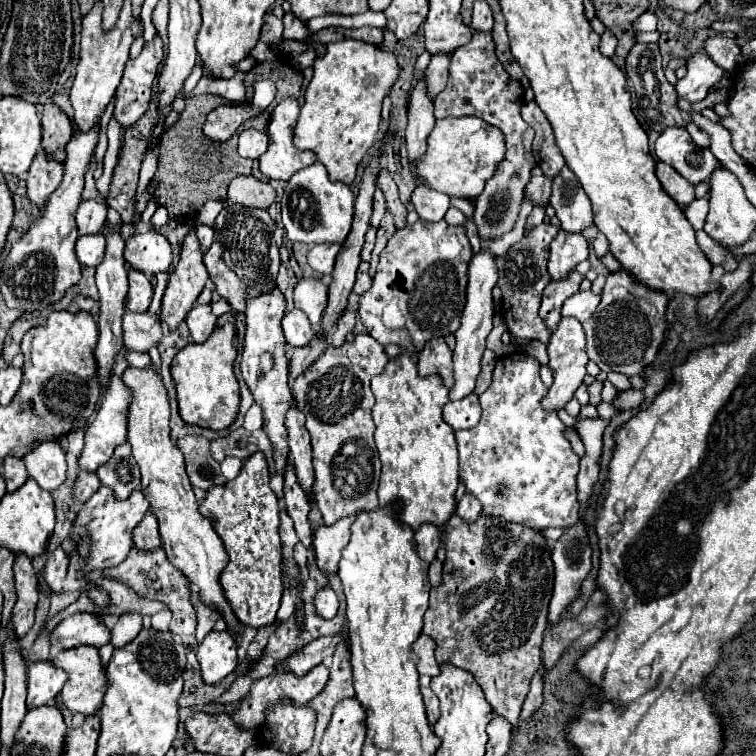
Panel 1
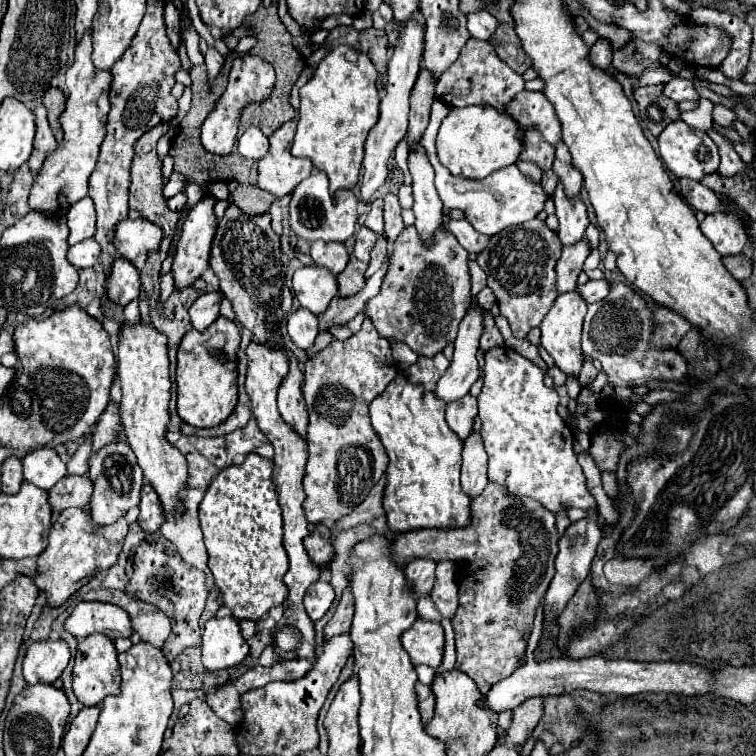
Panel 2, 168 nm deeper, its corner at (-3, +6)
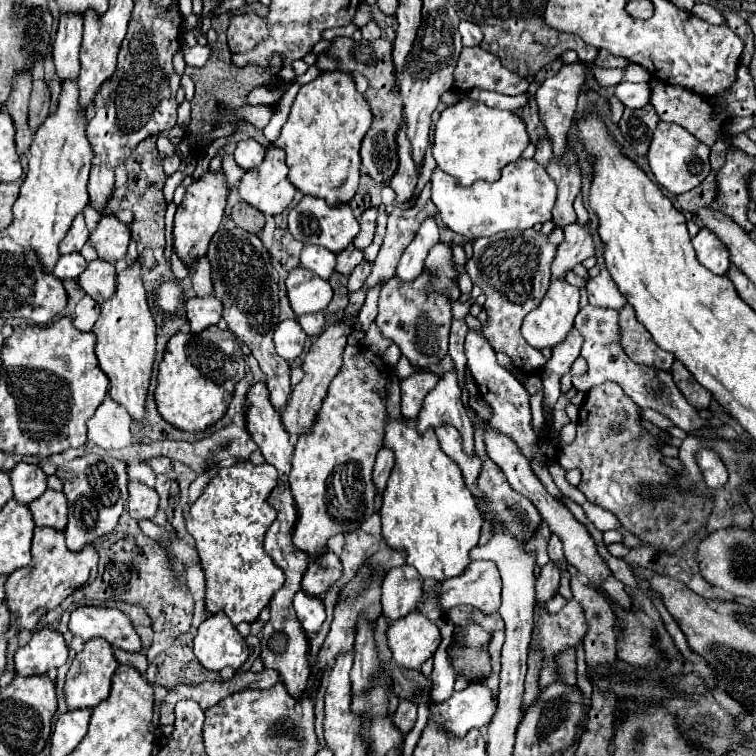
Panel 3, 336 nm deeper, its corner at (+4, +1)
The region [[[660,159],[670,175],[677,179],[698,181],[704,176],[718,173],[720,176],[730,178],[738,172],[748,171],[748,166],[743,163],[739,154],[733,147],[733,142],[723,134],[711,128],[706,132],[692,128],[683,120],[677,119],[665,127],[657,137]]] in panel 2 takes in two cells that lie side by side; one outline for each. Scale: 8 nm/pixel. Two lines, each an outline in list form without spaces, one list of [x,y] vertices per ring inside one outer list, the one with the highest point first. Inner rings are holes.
[[[677,119],[665,127],[657,137],[660,159],[670,175],[677,179],[698,181],[714,174],[719,169],[720,155],[715,142],[702,130],[692,128],[683,120]]]
[[[713,127],[710,130],[707,130],[707,135],[711,138],[711,140],[713,140],[713,142],[715,142],[719,151],[720,165],[717,170],[718,175],[730,178],[738,172],[747,173],[749,169],[748,166],[743,163],[739,154],[733,147],[733,142],[731,142],[729,138],[717,132],[717,130]]]

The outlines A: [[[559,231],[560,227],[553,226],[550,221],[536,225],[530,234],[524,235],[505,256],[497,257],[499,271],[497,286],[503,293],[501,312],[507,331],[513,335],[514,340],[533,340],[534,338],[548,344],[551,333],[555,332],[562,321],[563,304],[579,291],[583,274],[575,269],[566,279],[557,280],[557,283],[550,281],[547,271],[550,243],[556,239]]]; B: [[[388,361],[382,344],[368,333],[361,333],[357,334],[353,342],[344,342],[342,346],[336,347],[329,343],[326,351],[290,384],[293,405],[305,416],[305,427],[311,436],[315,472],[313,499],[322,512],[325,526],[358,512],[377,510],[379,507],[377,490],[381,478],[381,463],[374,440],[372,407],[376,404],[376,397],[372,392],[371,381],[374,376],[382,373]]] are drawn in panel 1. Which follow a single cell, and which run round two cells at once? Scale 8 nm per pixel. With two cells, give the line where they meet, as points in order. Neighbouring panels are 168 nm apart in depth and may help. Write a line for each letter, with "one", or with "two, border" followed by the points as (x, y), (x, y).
A: two, border (550, 283), (544, 288), (538, 311), (539, 317), (550, 333)
B: one

